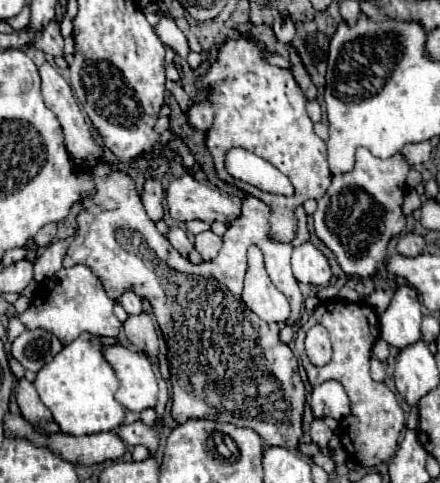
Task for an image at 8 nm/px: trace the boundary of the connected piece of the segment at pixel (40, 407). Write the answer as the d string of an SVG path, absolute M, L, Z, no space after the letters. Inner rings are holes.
M24 378L18 380L16 402L18 402L20 410L22 410L22 416L24 416L28 422L46 428L48 432L56 432L56 434L60 432L60 426L54 422L50 410L48 410L48 408L42 404L42 400L38 398L38 392L36 392L36 388L34 388L32 382L28 382L28 380L24 380Z

